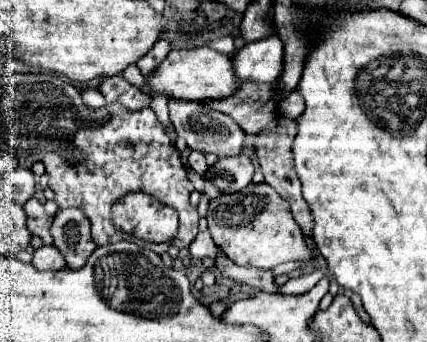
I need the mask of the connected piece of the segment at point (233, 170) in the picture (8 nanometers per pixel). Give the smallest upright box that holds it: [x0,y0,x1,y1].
[204,155,254,199]

